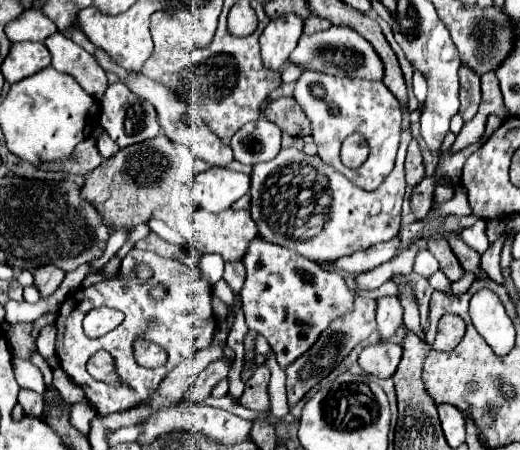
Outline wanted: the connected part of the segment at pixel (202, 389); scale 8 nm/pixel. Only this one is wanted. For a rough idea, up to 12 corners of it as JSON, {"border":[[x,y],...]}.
{"border":[[230,361],[209,364],[183,398],[201,402],[227,377]]}

